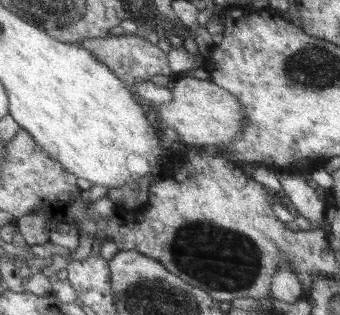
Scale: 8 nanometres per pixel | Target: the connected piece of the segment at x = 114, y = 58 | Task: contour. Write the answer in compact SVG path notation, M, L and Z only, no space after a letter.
M108 35L104 38L87 38L82 39L80 46L87 48L88 51L93 53L104 64L112 68L112 71L116 73L116 76L120 77L120 80L124 80L124 83L130 87L134 87L134 83L138 79L146 79L150 81L150 78L154 74L162 74L162 76L172 75L172 70L168 65L168 55L164 53L158 45L152 44L147 39L138 35Z

